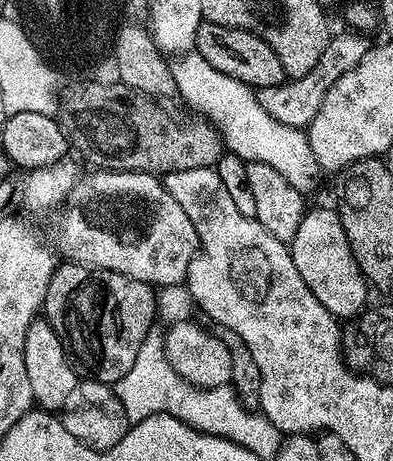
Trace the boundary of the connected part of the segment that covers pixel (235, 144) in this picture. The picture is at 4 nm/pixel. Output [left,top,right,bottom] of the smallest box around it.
[170,51,320,193]

